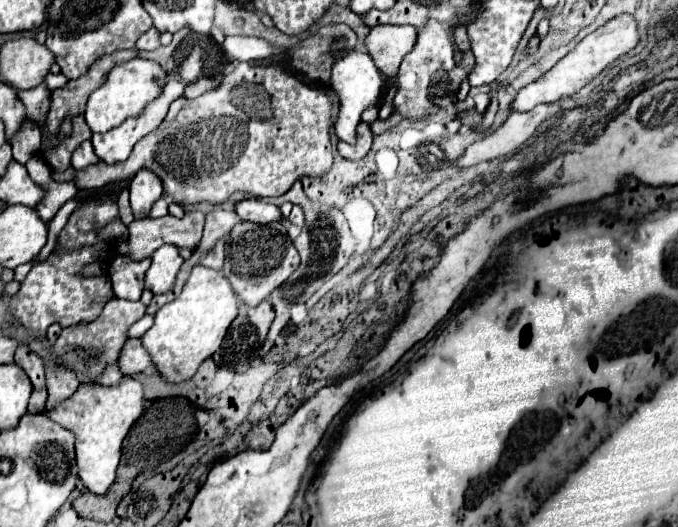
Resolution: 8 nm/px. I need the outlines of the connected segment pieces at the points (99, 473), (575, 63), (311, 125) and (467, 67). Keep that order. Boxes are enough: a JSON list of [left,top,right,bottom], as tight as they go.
[[50,376,144,494],[512,14,640,110],[74,62,332,206],[430,51,475,108]]

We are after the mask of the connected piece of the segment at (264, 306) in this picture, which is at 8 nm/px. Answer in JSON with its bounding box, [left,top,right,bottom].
[238,302,274,342]

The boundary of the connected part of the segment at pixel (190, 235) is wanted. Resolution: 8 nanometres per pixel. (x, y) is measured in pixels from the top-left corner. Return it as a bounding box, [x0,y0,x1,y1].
[128,212,204,260]

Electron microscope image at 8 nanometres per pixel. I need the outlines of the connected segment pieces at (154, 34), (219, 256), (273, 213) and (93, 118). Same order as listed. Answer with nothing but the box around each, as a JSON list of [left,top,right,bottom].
[[136,26,160,50],[200,242,224,270],[236,200,284,224],[84,58,168,132]]

